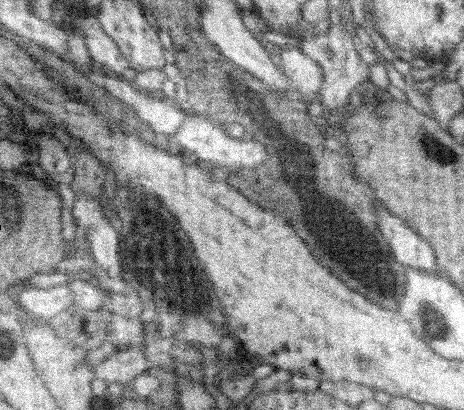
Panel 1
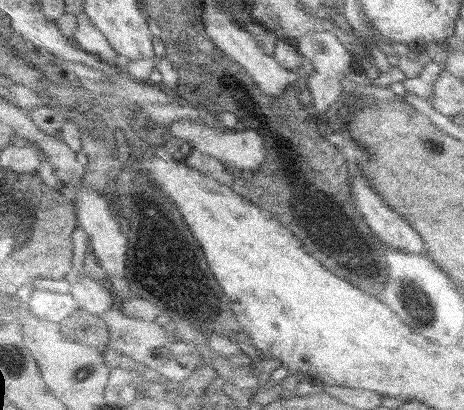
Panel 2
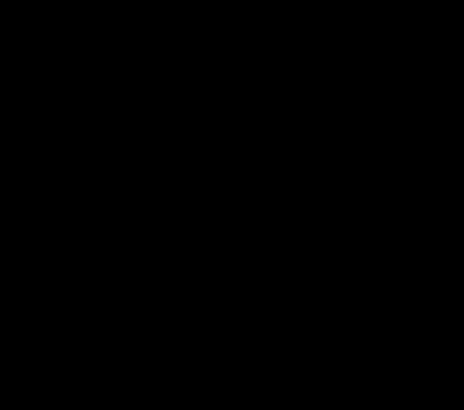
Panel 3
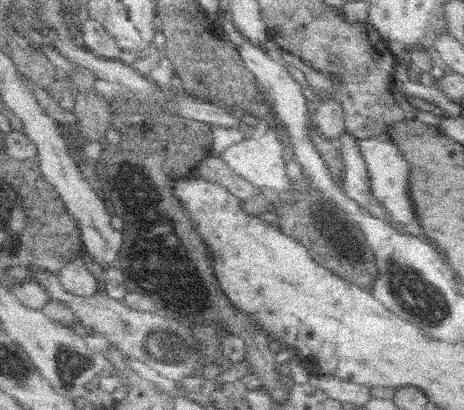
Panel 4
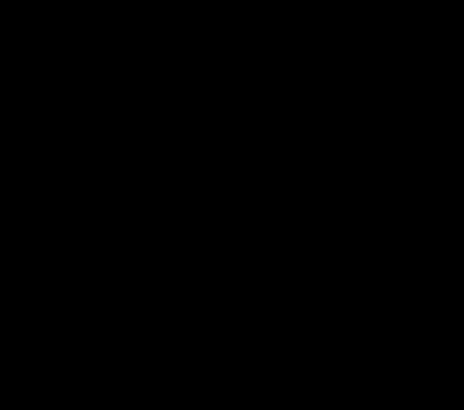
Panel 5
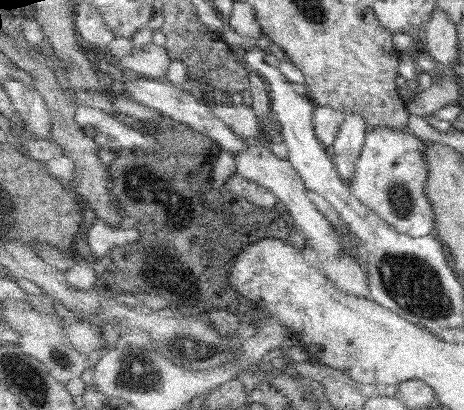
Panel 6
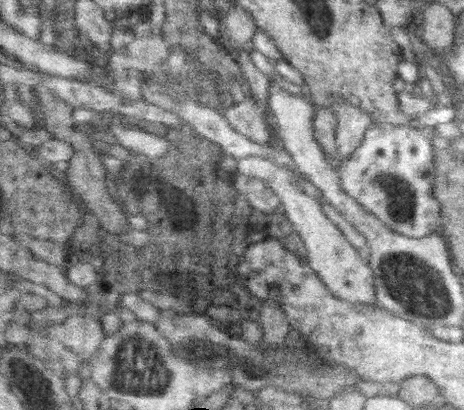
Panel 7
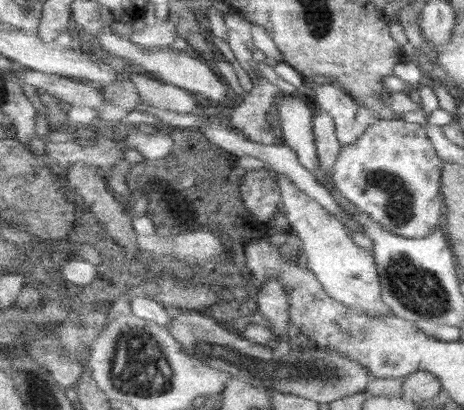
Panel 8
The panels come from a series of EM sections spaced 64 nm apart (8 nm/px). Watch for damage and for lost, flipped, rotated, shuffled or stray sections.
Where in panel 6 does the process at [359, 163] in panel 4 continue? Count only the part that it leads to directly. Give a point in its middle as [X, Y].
[349, 146]

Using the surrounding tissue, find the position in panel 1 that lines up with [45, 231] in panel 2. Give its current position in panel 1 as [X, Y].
[36, 224]

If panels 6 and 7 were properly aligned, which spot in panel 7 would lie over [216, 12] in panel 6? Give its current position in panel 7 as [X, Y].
[216, 12]

